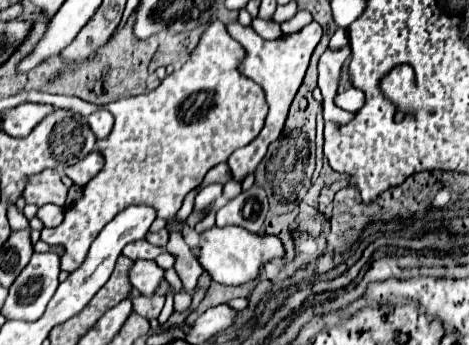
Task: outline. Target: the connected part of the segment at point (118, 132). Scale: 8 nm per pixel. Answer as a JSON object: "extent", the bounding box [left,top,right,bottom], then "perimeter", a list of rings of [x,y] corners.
{"extent":[41,20,269,272],"perimeter":[[[213,20],[181,70],[169,74],[155,90],[147,94],[121,98],[105,106],[105,110],[113,114],[115,126],[111,134],[105,140],[97,140],[95,146],[95,150],[105,160],[101,172],[85,184],[83,196],[65,210],[61,226],[41,230],[43,242],[47,242],[49,246],[63,246],[63,254],[59,256],[61,270],[65,272],[77,270],[87,256],[89,242],[93,242],[93,238],[103,230],[107,222],[111,222],[123,208],[131,204],[149,204],[156,209],[157,217],[166,221],[175,216],[185,196],[203,182],[205,174],[213,166],[227,162],[227,158],[237,148],[243,148],[253,138],[257,138],[257,134],[265,124],[269,108],[261,86],[245,78],[237,70],[243,56],[245,50],[241,50],[241,46],[233,38],[229,38],[225,24]]]}

